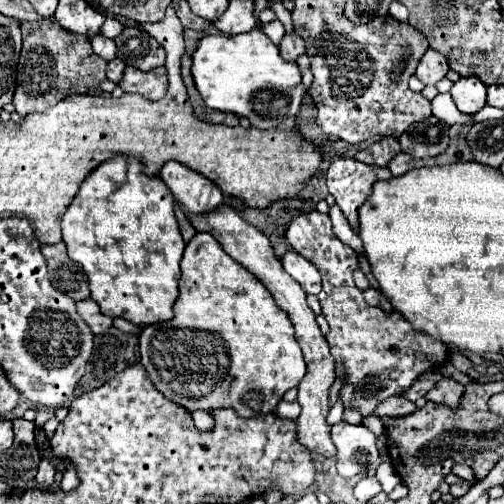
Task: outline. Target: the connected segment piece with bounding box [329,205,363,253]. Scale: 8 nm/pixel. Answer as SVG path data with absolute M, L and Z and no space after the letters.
M337 205L331 207L329 217L331 217L331 221L333 221L333 231L335 231L335 235L337 235L345 245L349 245L353 251L363 253L363 247L361 247L361 239L359 239L359 235L353 231L353 227L349 227L349 221L345 219L343 211L341 211Z

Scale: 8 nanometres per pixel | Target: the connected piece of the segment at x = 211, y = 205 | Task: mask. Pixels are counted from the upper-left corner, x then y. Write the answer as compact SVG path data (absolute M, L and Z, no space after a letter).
M167 161L161 167L159 175L165 181L165 185L171 189L175 203L189 213L211 213L223 203L223 193L213 183L211 183L211 197L207 203L203 203L201 195L205 185L209 185L209 179L201 177L201 173L189 169L179 161Z

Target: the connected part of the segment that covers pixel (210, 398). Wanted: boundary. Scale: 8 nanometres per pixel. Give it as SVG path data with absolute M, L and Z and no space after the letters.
M197 233L187 243L181 259L181 271L183 277L179 281L179 297L173 305L173 321L147 325L139 335L141 365L145 367L149 381L165 399L185 407L189 413L197 409L217 411L221 407L231 407L237 415L247 419L273 413L285 391L297 387L305 375L303 353L293 337L293 325L287 313L275 305L273 295L263 287L263 283L233 261L209 233Z

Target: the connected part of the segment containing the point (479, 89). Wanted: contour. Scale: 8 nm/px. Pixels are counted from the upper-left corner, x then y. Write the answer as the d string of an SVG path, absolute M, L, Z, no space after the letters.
M461 77L451 87L451 97L461 113L477 113L485 107L487 87L477 77Z

